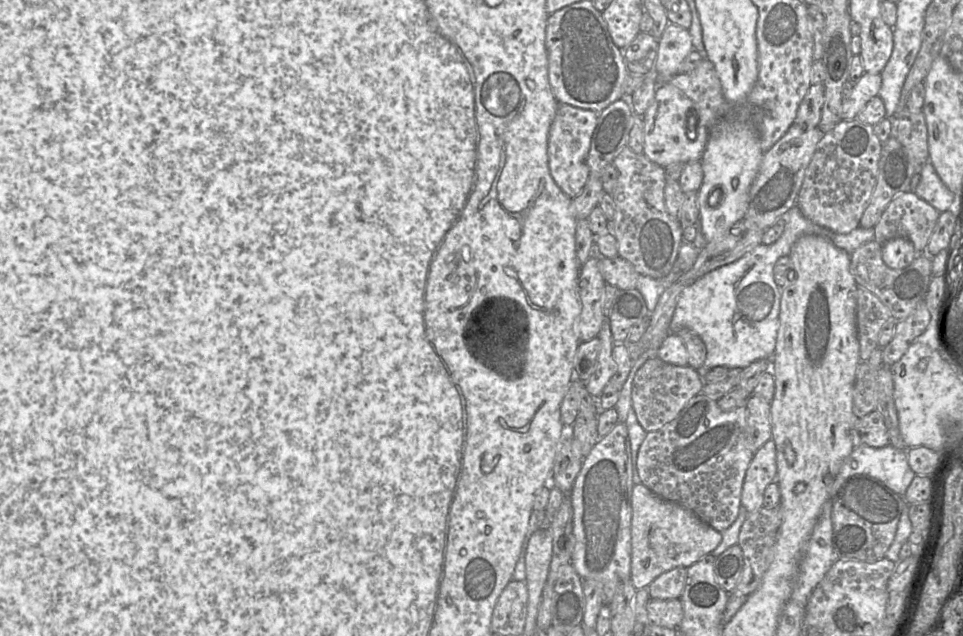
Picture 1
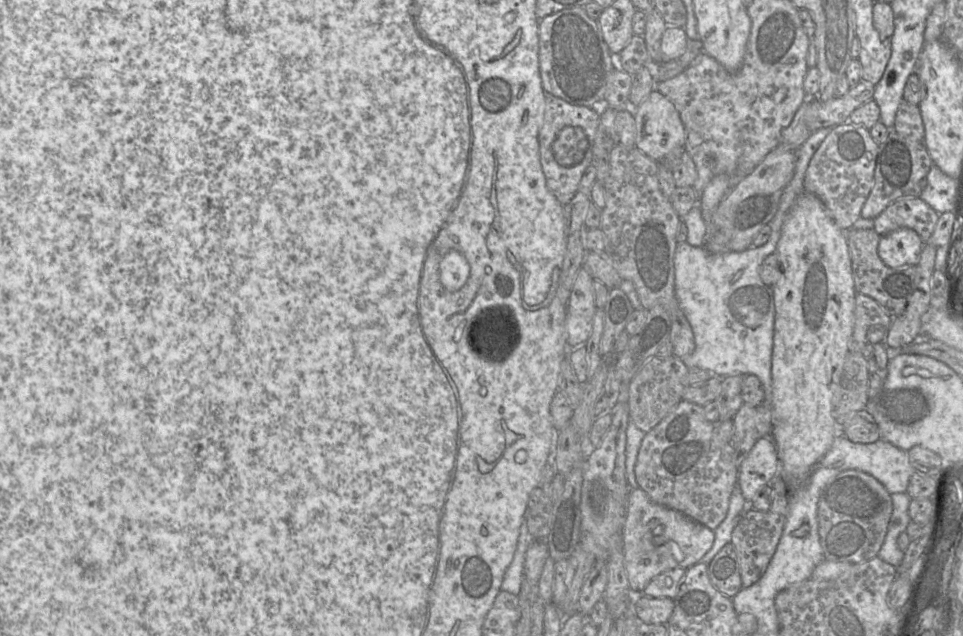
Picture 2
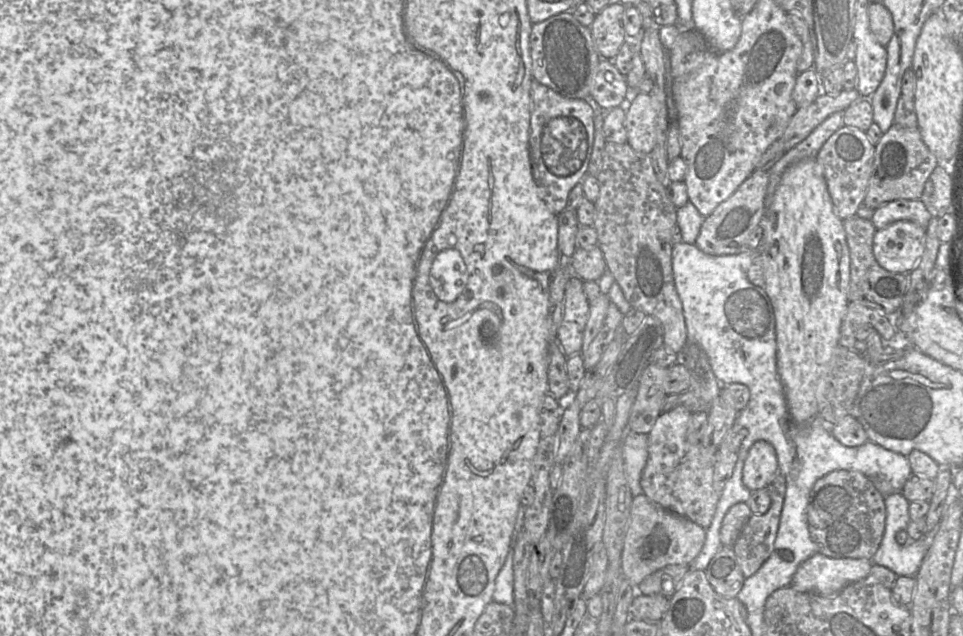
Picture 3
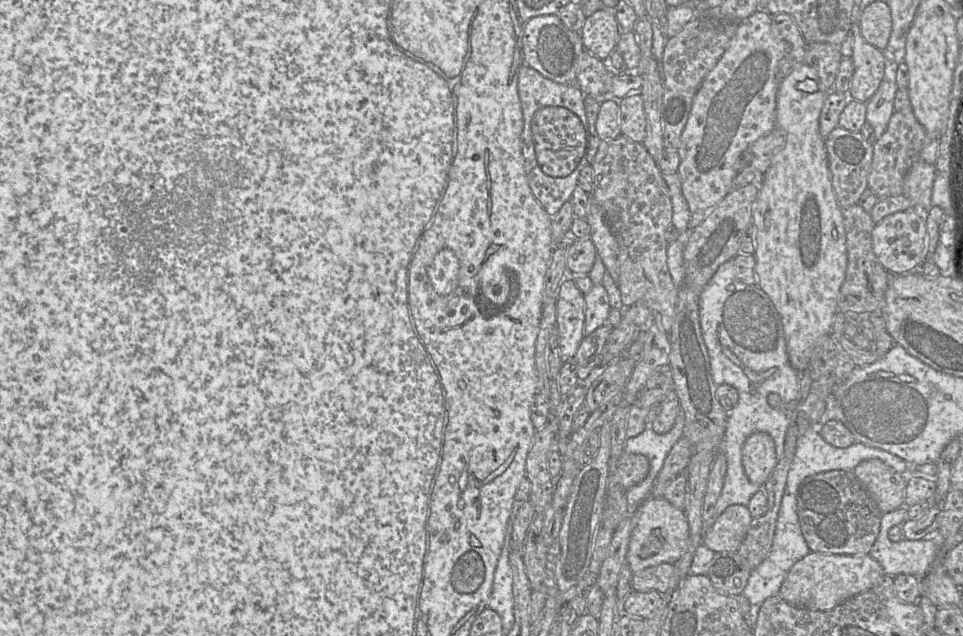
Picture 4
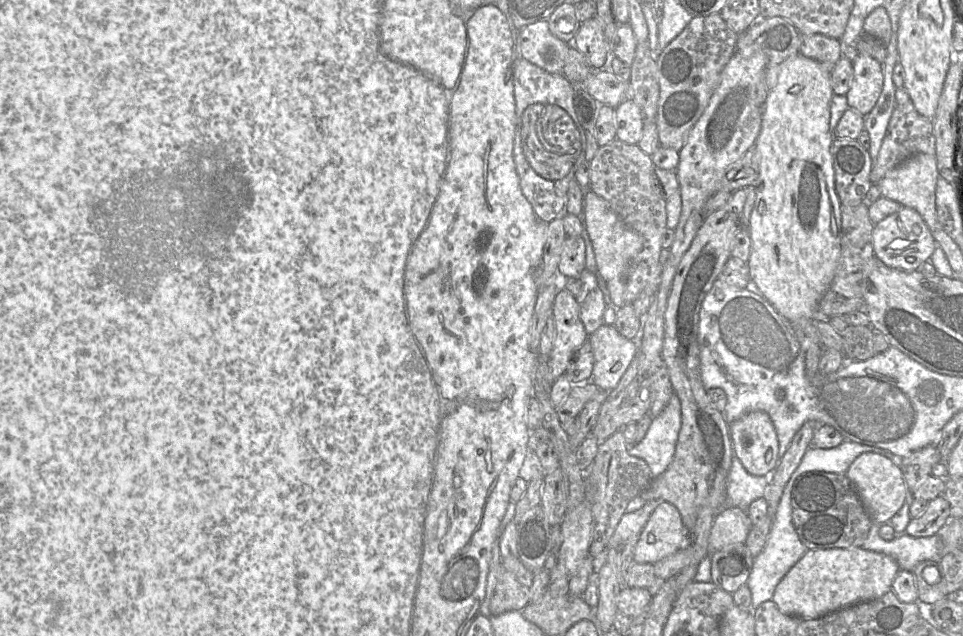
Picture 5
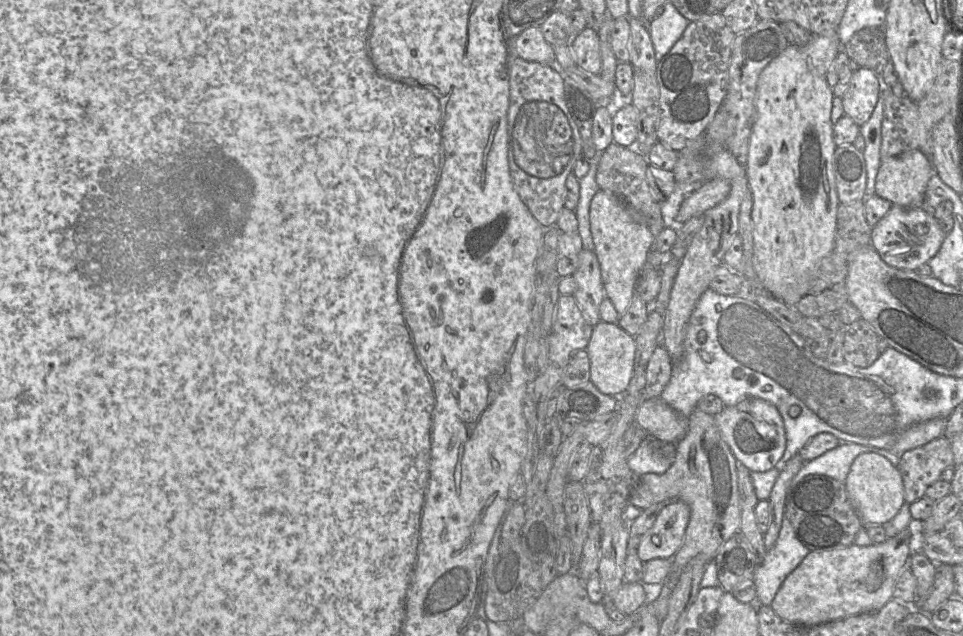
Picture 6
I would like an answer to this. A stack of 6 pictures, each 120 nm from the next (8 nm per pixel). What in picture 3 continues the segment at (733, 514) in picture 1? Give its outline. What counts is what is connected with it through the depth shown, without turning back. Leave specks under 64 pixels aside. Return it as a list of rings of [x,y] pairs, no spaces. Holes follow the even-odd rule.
[[[683,405],[662,413],[648,433],[648,459],[642,471],[640,484],[645,494],[652,502],[661,507],[698,524],[704,529],[712,522],[720,495],[713,487],[714,465],[717,448],[706,447],[702,443],[692,444],[687,440],[687,429],[691,412]]]

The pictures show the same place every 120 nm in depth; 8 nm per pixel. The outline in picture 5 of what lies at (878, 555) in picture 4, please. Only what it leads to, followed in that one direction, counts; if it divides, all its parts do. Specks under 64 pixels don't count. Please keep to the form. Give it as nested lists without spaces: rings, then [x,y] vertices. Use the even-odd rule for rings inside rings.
[[[873,523],[868,537],[862,545],[863,549],[880,552],[894,558],[900,570],[913,571],[921,561],[939,561],[943,555],[943,542],[938,535],[929,537],[912,537],[906,533],[898,534],[891,541],[879,535],[883,524]]]

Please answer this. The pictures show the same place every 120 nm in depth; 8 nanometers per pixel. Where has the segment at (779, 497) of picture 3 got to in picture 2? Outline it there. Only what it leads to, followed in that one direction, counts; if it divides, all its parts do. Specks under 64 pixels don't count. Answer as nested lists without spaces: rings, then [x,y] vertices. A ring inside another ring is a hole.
[[[776,475],[770,482],[773,489],[773,503],[768,511],[758,511],[748,505],[748,511],[742,512],[739,522],[732,532],[732,545],[735,547],[742,588],[756,583],[765,573],[782,536],[788,512],[788,489],[782,477]]]

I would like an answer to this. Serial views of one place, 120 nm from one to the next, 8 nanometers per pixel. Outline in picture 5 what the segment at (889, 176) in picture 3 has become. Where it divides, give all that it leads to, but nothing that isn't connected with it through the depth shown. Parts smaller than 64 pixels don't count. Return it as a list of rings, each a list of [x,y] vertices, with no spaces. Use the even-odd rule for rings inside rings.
[[[912,101],[896,105],[890,117],[878,156],[870,172],[869,178],[871,183],[877,184],[889,170],[918,153],[935,155],[935,137],[932,119],[920,115]]]

